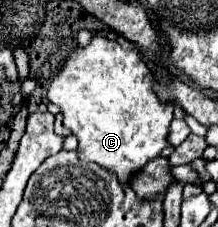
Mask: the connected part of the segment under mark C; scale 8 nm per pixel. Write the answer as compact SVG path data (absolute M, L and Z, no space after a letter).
M93 36L91 42L81 48L73 48L63 68L51 78L47 88L47 98L61 108L63 124L79 140L79 158L97 162L99 166L113 172L121 184L129 184L131 176L143 168L151 158L157 158L163 148L167 148L167 132L173 120L173 106L159 102L153 92L155 78L151 70L141 62L139 54L123 48L117 40L107 40L103 36Z

